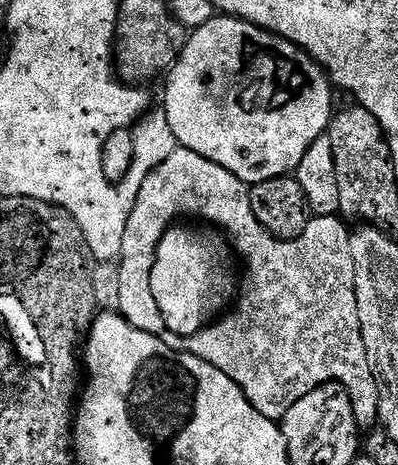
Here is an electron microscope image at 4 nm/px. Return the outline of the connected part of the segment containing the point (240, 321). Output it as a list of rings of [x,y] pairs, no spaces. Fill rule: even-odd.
[[[178,145],[171,157],[167,157],[167,161],[159,164],[143,181],[135,209],[127,221],[119,266],[116,268],[120,284],[118,312],[131,326],[143,333],[161,335],[165,331],[159,305],[155,305],[151,293],[151,269],[157,256],[157,246],[165,232],[178,221],[189,221],[185,219],[206,219],[207,222],[222,227],[217,229],[227,236],[236,256],[238,253],[245,259],[245,271],[241,273],[239,294],[232,308],[233,315],[226,314],[218,318],[203,328],[199,335],[166,334],[166,345],[173,351],[186,351],[189,355],[215,365],[215,369],[219,369],[227,377],[231,377],[235,385],[239,385],[249,404],[263,413],[263,417],[274,421],[284,420],[294,410],[295,401],[308,391],[322,387],[325,383],[342,383],[353,402],[358,428],[372,428],[379,419],[379,391],[367,349],[363,345],[359,305],[355,301],[353,262],[349,252],[350,228],[345,228],[346,224],[337,215],[319,215],[310,218],[307,229],[299,238],[278,241],[270,231],[263,229],[263,225],[259,225],[249,200],[249,187],[243,180],[215,165],[215,161],[207,161],[207,157]]]

